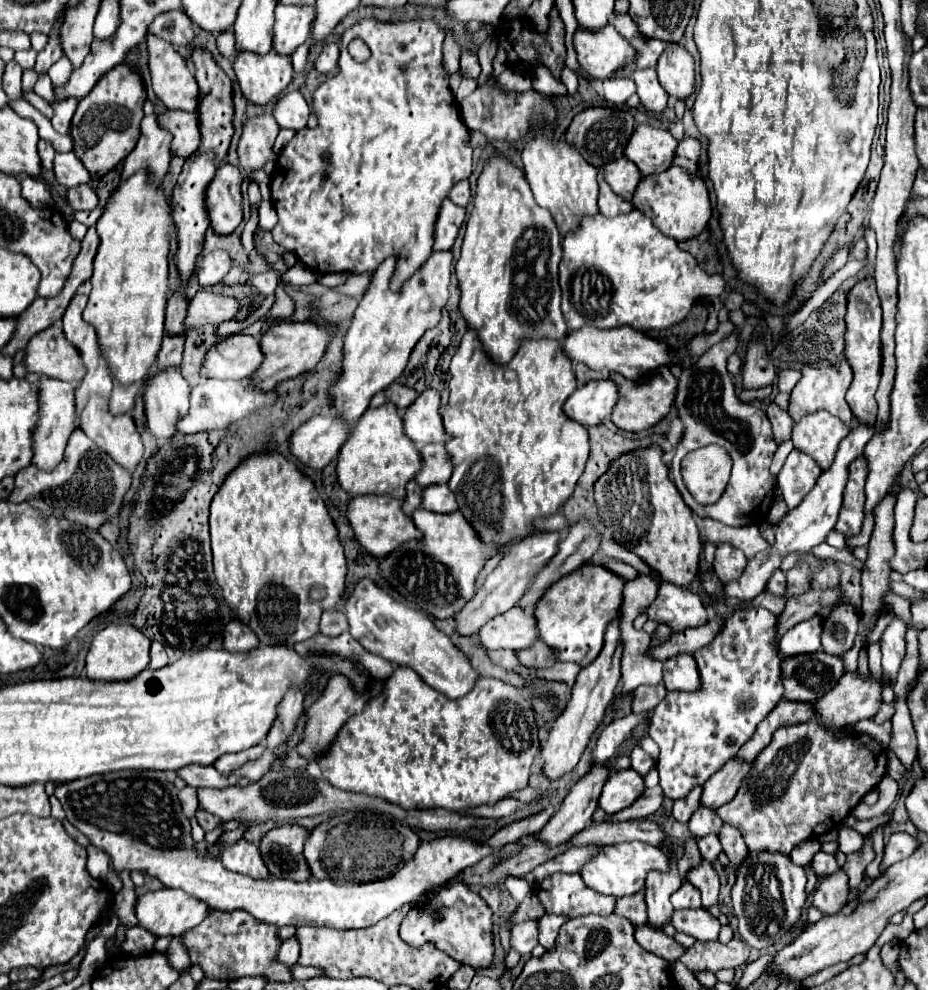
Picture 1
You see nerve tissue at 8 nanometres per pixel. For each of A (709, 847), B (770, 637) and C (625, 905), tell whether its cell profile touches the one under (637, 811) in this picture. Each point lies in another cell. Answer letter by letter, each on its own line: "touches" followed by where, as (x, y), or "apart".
A: apart
B: touches (662, 790)
C: apart

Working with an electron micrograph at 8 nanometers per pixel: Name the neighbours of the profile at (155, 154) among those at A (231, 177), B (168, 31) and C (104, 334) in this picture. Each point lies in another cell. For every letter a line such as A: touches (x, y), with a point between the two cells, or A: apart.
A: apart
B: apart
C: touches (146, 172)

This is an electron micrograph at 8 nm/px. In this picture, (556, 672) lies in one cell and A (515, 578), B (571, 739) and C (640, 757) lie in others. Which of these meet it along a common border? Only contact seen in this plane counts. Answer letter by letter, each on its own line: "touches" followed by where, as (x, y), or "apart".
A: apart
B: touches (577, 676)
C: apart

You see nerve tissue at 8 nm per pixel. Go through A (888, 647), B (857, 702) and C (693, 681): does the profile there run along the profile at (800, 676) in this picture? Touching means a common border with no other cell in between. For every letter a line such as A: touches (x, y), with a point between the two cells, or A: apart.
A: apart
B: touches (829, 690)
C: apart

